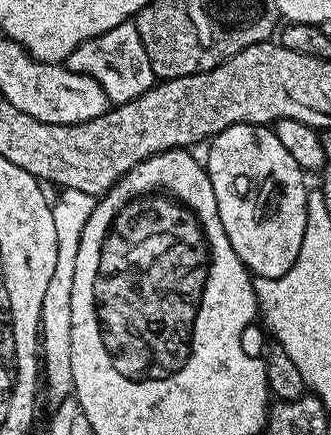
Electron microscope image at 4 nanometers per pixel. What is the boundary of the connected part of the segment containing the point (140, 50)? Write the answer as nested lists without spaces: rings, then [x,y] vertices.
[[[134,21],[122,22],[101,36],[83,41],[70,53],[68,61],[73,64],[87,62],[86,74],[101,84],[101,88],[107,94],[107,101],[111,104],[131,102],[146,90],[150,90],[157,82],[153,64],[149,64],[149,56],[146,55],[145,46],[137,33]]]

